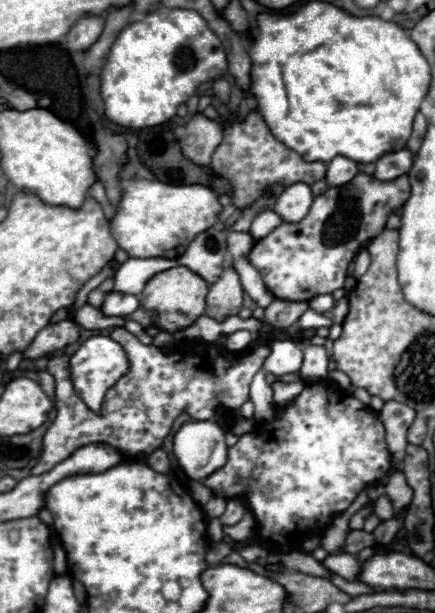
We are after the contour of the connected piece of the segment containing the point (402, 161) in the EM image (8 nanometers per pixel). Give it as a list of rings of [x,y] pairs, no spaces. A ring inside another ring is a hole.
[[[402,148],[396,152],[386,152],[384,156],[380,156],[380,160],[376,160],[374,176],[378,180],[394,180],[394,178],[398,178],[410,170],[412,158],[414,156],[408,148]]]

